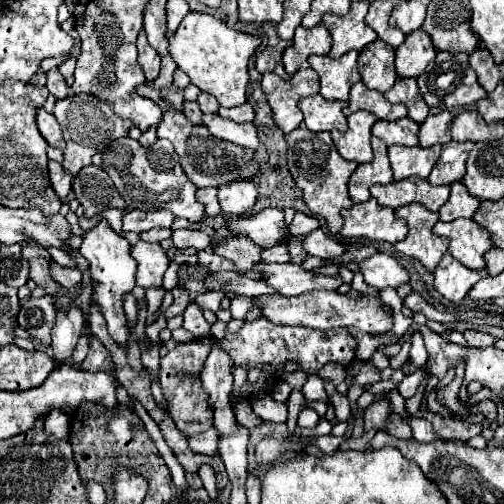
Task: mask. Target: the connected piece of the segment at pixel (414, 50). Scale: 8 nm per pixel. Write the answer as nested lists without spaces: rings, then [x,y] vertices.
[[[423,29],[411,31],[411,35],[405,35],[405,41],[395,49],[397,75],[401,79],[419,77],[431,59],[435,59],[431,37]]]

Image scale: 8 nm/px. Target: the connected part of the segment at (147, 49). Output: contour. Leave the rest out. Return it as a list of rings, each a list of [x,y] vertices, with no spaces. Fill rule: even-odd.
[[[145,31],[139,33],[137,37],[137,49],[139,49],[139,65],[143,67],[145,71],[145,77],[149,81],[155,81],[159,77],[159,65],[161,65],[161,59],[159,59],[159,53],[147,43],[147,35]]]

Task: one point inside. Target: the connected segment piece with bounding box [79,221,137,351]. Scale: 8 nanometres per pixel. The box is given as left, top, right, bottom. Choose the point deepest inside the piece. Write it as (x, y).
(112, 268)

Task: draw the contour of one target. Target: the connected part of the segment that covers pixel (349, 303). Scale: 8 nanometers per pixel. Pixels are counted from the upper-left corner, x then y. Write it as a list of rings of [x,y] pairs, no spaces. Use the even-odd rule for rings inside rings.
[[[309,291],[297,297],[285,297],[285,295],[263,295],[257,299],[249,299],[245,295],[239,295],[231,301],[231,315],[233,319],[243,319],[247,311],[253,305],[261,305],[263,317],[271,319],[279,325],[301,325],[311,329],[335,329],[335,327],[355,327],[373,335],[387,333],[393,327],[393,315],[385,309],[385,303],[379,299],[379,295],[373,297],[359,297],[351,299],[347,295],[341,295],[337,291]]]

